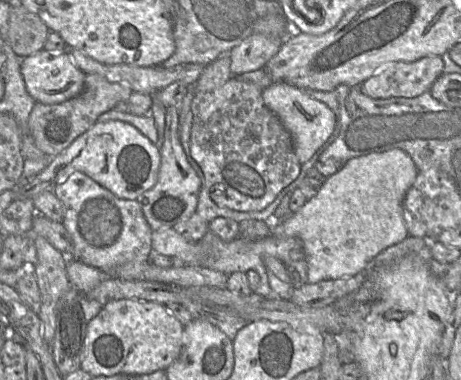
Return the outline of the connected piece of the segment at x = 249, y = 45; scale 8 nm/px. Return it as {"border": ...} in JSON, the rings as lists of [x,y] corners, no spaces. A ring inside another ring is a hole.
{"border":[[[252,33],[229,52],[232,74],[240,75],[264,67],[282,44],[279,37]]]}

